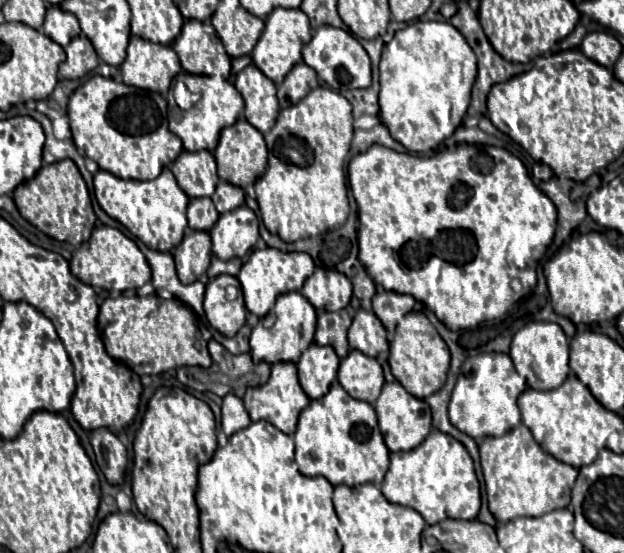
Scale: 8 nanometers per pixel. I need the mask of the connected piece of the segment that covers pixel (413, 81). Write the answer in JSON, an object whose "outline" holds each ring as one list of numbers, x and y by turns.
{"outline":[[416,20,416,22,408,24,404,30,398,30,394,34,392,42,384,46,382,60,380,60,380,120,392,132,392,138,398,140,400,144,404,144,408,152,427,154,430,150,435,150,446,138,450,138,454,134,454,130,462,124,462,118,464,118,466,108,470,104,470,90,472,90,474,80,476,80,476,56,474,56,472,48,468,48,468,42,464,40,464,36,460,36,460,32,452,24,448,24,448,22]]}

